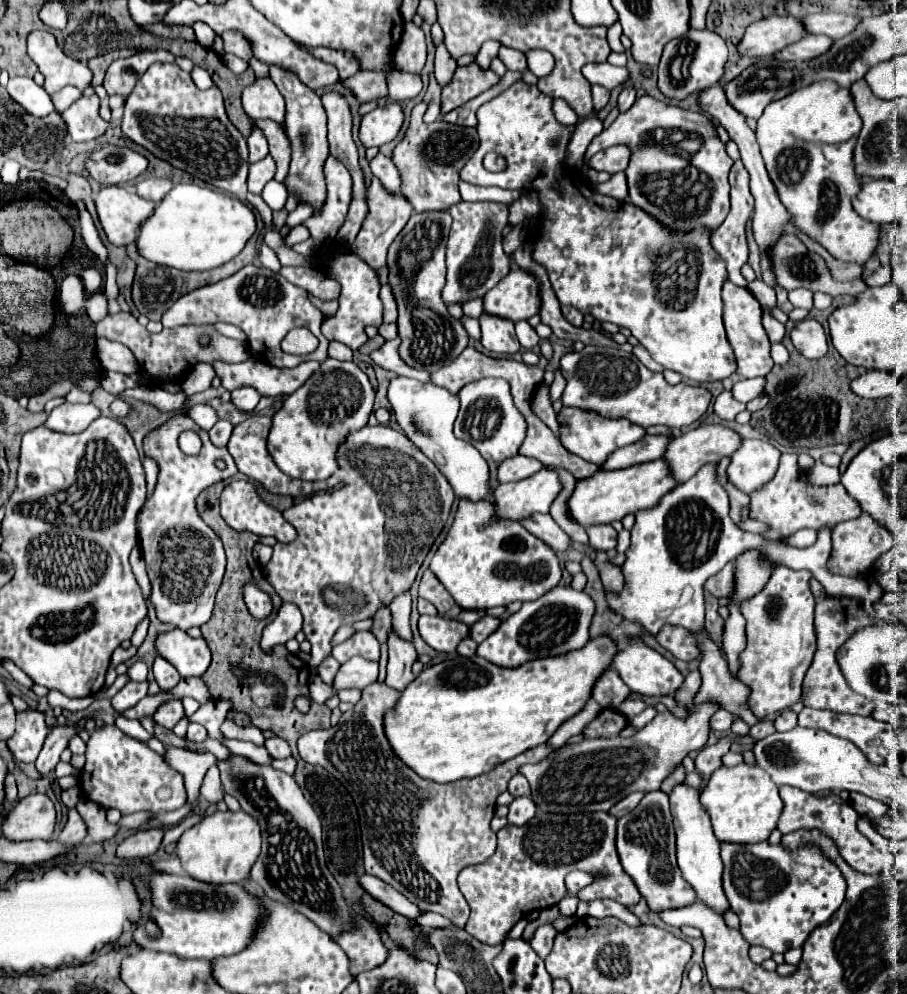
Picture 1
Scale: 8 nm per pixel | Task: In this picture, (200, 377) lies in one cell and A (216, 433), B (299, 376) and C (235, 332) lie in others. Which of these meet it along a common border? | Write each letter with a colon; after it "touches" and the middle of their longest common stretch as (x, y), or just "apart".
A: apart
B: touches (214, 368)
C: apart

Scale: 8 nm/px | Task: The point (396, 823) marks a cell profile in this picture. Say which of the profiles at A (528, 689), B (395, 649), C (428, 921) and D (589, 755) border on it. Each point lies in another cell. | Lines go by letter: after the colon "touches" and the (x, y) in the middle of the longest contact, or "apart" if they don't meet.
A: touches (428, 778)
B: touches (392, 688)
C: touches (443, 916)
D: touches (536, 762)

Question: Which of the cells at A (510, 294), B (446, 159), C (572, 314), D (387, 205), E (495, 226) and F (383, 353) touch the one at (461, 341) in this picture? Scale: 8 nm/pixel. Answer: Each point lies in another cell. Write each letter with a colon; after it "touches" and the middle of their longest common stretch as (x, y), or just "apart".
A: apart
B: touches (430, 210)
C: apart
D: touches (401, 230)
E: touches (444, 258)
F: touches (406, 362)

